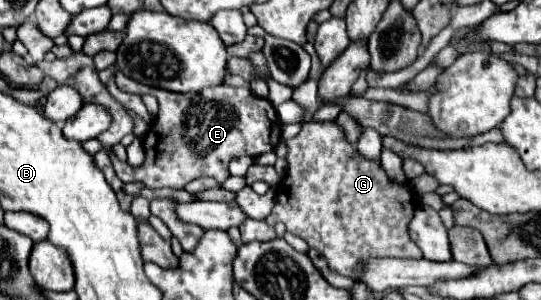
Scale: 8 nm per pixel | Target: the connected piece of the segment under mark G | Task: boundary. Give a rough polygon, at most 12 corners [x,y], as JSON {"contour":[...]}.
{"contour":[[335,122],[283,140],[265,218],[355,278],[421,258],[417,196],[357,158]]}

